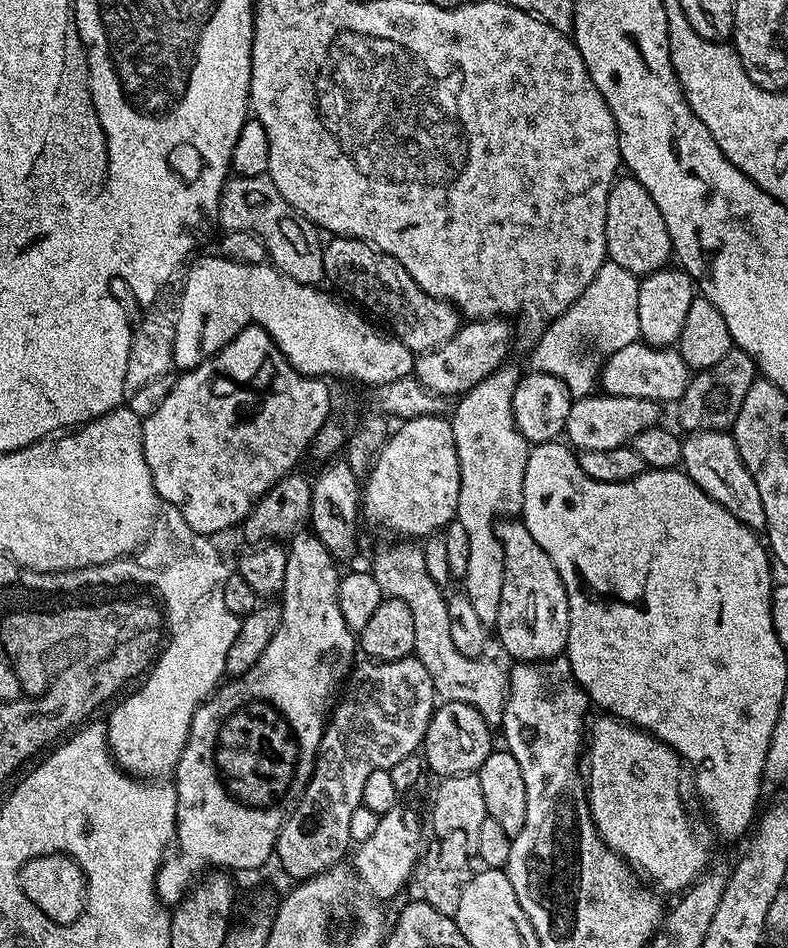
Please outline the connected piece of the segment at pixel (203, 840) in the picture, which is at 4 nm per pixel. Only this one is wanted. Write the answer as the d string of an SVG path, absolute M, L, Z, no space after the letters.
M312 534L309 537L308 545L301 550L300 554L298 556L291 555L285 562L281 622L277 632L270 639L269 645L266 646L266 650L258 658L258 662L241 676L221 683L215 692L208 696L203 703L196 706L196 713L193 714L192 721L188 727L188 737L184 740L184 749L182 754L175 759L177 812L174 844L175 847L180 847L180 856L185 860L185 864L172 864L169 868L167 865L163 870L156 873L156 880L165 880L165 878L190 880L190 874L195 868L204 868L207 864L212 868L216 868L212 870L228 870L224 868L241 870L262 867L264 863L273 859L276 850L276 839L280 837L280 830L283 828L284 823L288 821L292 812L300 805L304 791L307 790L308 783L312 781L312 771L316 769L316 755L324 737L324 729L330 719L328 695L339 684L341 687L342 681L349 675L350 669L353 667L352 655L357 655L358 652L358 640L346 626L338 606L336 594L338 571L336 572L336 564L332 561L334 559L333 553L321 542L319 535Z

